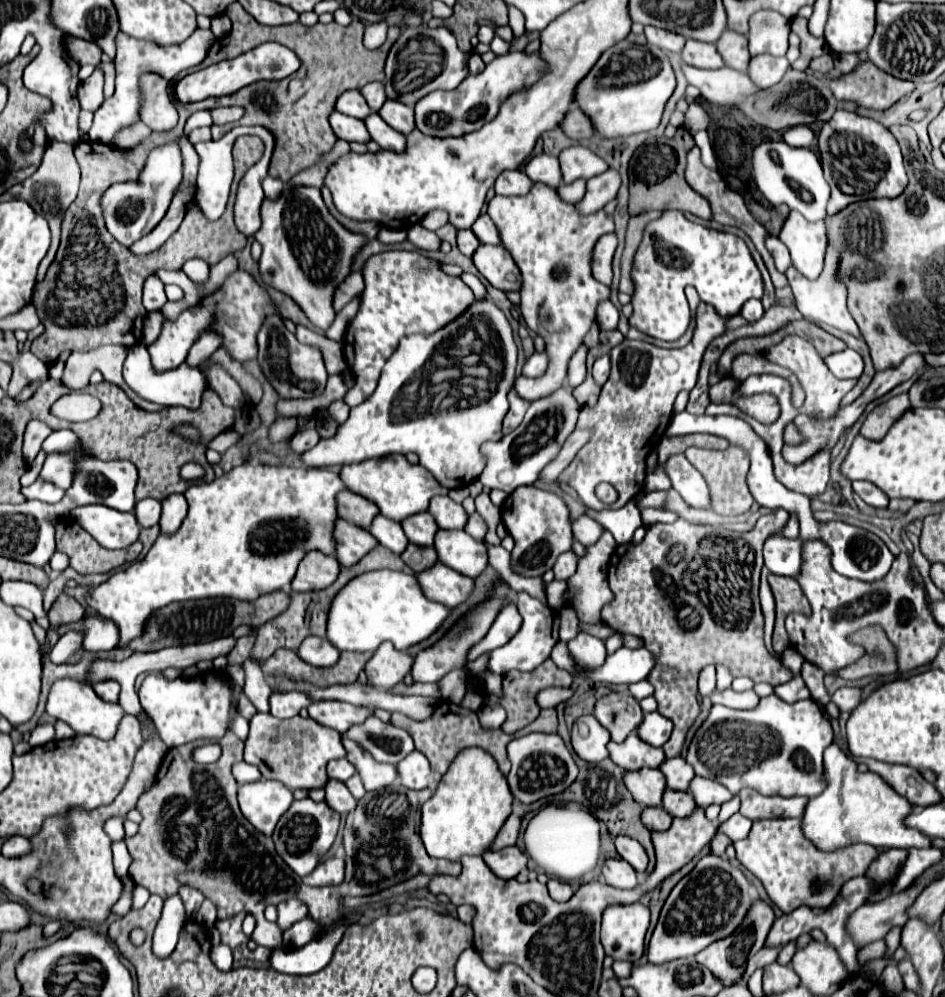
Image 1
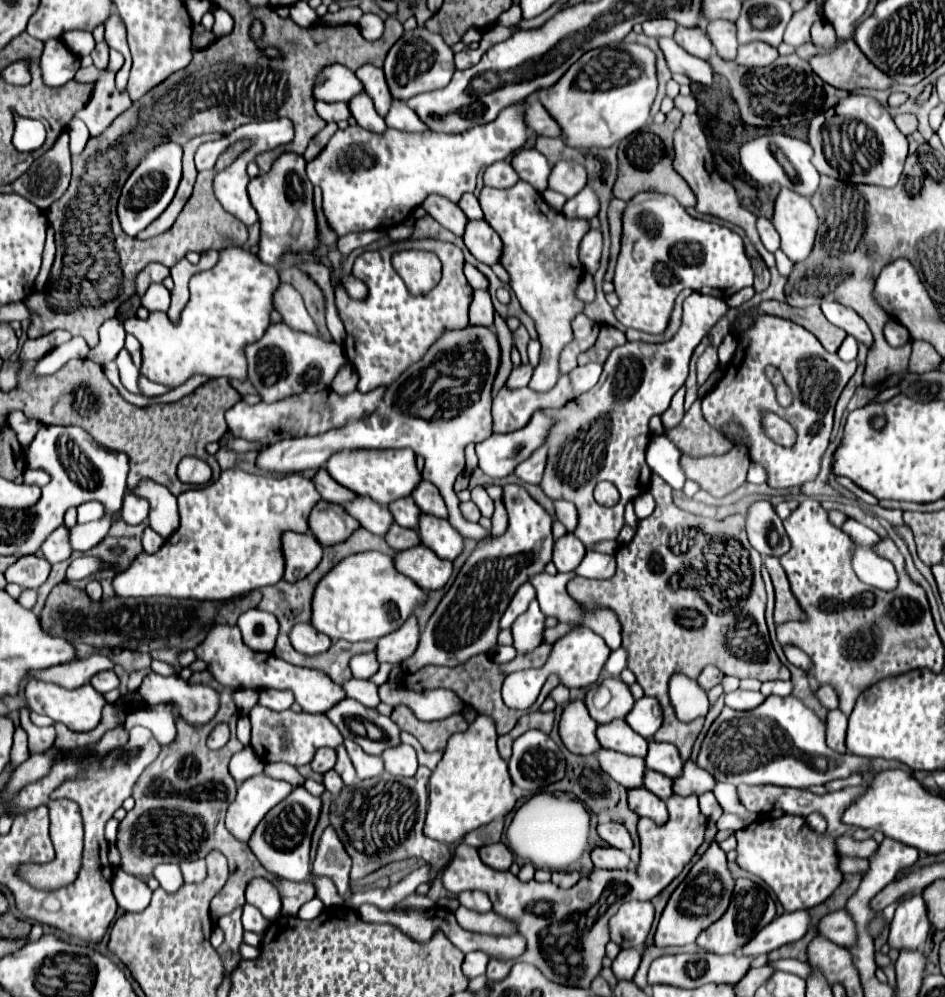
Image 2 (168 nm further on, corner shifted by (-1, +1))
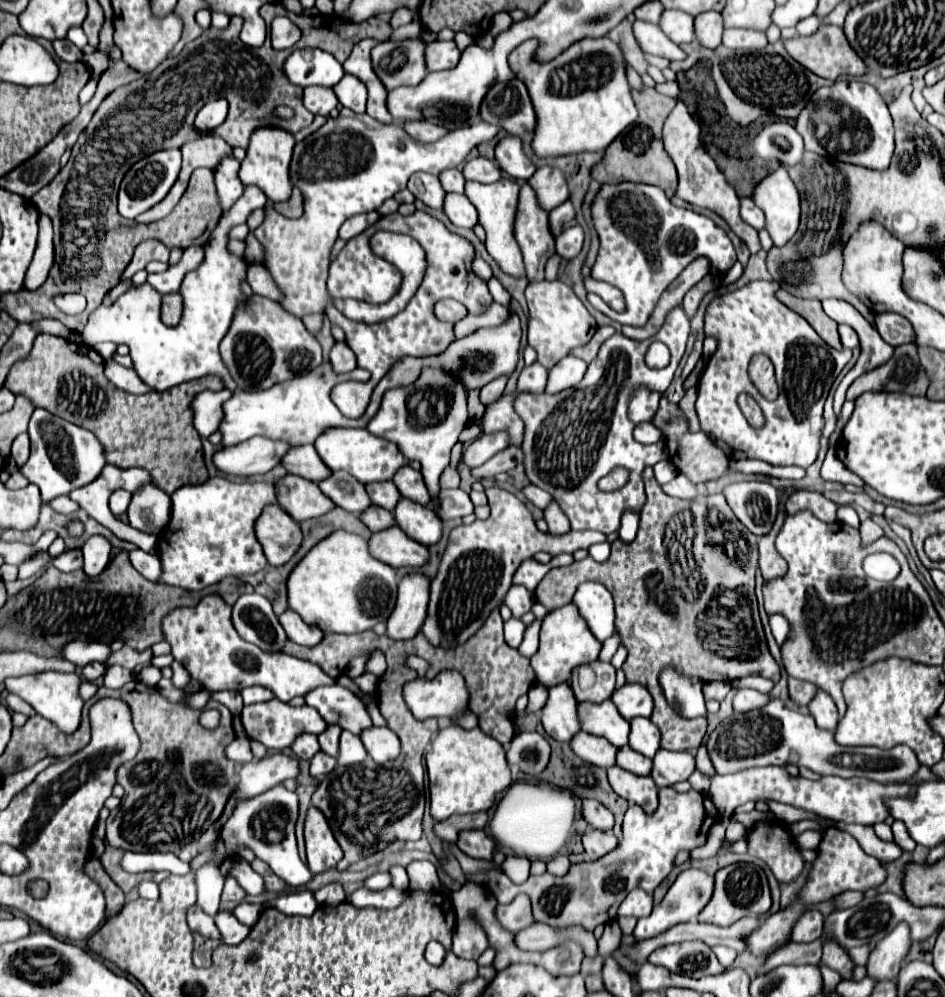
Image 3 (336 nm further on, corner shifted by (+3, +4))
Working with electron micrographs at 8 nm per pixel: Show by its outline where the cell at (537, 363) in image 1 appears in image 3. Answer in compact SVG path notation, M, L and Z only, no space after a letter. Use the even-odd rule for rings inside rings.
M498 377L498 379L490 381L488 385L484 385L484 387L480 389L480 403L482 403L482 405L494 403L494 401L502 395L502 391L504 391L504 387L506 387L506 381L508 381L508 377Z

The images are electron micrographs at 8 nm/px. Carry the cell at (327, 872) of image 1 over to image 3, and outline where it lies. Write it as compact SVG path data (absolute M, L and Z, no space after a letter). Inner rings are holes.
M310 807L306 813L304 837L306 837L308 869L312 873L334 869L336 863L342 859L342 849L334 839L324 813L316 807Z

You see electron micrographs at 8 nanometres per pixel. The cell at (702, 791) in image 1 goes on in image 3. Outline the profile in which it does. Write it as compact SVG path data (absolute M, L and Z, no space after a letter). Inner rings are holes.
M660 749L652 759L652 779L658 787L668 787L676 781L686 781L696 769L696 761L690 753L674 753Z

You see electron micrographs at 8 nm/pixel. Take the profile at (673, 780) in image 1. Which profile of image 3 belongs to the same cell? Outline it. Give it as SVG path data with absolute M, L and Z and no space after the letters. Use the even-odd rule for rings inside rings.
M632 719L630 721L630 739L628 745L642 753L648 755L650 759L654 753L660 749L660 731L650 719Z

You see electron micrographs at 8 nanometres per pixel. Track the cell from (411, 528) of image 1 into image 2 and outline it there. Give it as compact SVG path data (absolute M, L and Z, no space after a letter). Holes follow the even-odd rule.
M402 498L398 502L392 502L388 506L388 510L392 510L394 522L400 524L402 528L412 528L416 530L416 526L420 524L420 508L416 506L416 502L412 498Z

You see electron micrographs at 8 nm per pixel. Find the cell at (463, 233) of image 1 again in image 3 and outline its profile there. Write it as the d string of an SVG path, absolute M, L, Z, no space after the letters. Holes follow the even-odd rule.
M422 171L412 175L412 179L408 181L408 189L414 193L416 199L422 199L428 207L442 209L442 201L444 201L446 191L440 187L440 181L436 175L428 175Z

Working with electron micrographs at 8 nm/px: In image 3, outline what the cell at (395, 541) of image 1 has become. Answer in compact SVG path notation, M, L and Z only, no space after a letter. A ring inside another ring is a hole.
M334 471L330 479L320 481L318 487L320 491L324 491L324 495L328 495L334 501L334 505L354 515L360 515L366 507L372 505L364 485L352 479L352 475L348 475L346 471Z

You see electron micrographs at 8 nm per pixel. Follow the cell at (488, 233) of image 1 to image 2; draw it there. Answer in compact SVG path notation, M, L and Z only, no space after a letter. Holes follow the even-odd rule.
M464 194L460 204L462 212L468 216L468 220L484 220L484 214L482 214L482 208L478 204L478 198L474 194Z

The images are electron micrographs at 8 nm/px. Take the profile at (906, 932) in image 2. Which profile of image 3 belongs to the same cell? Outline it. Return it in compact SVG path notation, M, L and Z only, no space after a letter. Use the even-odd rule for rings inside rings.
M900 923L892 933L888 933L872 951L866 963L866 977L874 981L896 979L904 963L904 957L912 945L908 925Z

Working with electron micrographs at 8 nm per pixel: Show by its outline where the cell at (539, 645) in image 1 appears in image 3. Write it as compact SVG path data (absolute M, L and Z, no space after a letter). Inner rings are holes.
M512 585L512 587L508 589L508 595L506 595L506 599L504 599L504 605L510 607L510 611L512 611L514 617L520 617L520 615L524 615L526 611L530 611L534 599L536 599L534 593L530 593L526 587Z

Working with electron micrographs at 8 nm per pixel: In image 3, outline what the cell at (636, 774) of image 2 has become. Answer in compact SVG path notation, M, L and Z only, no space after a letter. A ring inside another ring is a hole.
M584 731L576 733L576 739L570 739L572 751L580 755L580 759L594 763L598 767L612 767L616 763L616 747L608 743L604 737L588 735Z

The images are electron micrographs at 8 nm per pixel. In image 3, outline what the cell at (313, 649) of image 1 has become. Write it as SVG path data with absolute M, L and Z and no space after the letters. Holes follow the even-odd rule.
M286 609L278 619L280 619L280 625L284 627L288 639L298 643L298 645L306 645L306 647L318 645L322 635L324 635L316 625L304 623L302 617L292 609Z

